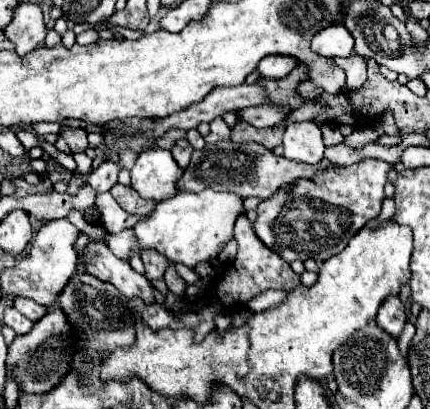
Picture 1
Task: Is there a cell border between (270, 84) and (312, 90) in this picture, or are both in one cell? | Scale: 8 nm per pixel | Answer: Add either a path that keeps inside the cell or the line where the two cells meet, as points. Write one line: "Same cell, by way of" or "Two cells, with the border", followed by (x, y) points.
Two cells, with the border (307, 100), (304, 99), (301, 95), (298, 95), (297, 88), (299, 87), (298, 83), (300, 81), (305, 81), (308, 78)

